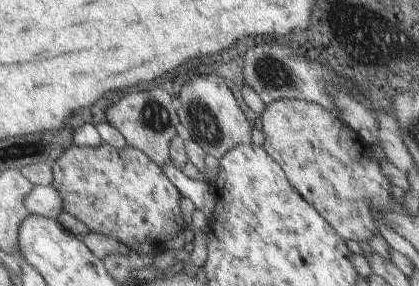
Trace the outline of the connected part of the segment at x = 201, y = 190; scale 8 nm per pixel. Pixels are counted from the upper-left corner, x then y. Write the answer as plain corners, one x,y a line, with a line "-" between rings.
165,164
162,169
169,176
169,180
181,190
181,194
189,197
196,208
202,210
210,219
210,223
215,223
217,199
209,192
209,184
202,178
193,179
187,176
179,168
174,167
173,164

